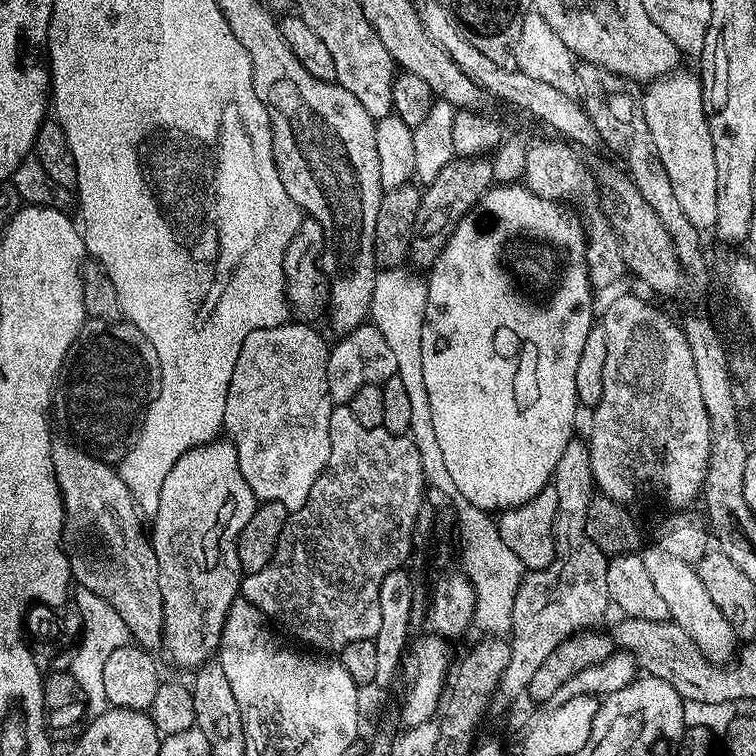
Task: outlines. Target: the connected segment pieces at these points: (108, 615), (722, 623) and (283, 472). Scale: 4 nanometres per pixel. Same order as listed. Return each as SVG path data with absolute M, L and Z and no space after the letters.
M83 590L77 591L74 596L74 604L84 604L84 609L82 606L74 606L80 613L82 635L74 649L70 671L84 695L87 715L89 717L101 716L104 709L109 707L106 689L102 686L102 670L106 666L106 658L110 658L111 652L118 650L118 646L129 643L128 627L126 622L122 622L122 618L118 618L118 610L114 610L114 606L110 606L110 602L98 598L98 594Z
M647 548L642 552L646 570L654 581L659 596L666 602L666 610L672 623L682 626L682 630L690 634L690 638L696 643L698 650L702 650L706 659L714 664L727 665L737 655L738 637L730 622L726 622L726 614L722 614L722 610L718 610L718 605L710 599L710 593L706 591L702 578L698 578L695 567L671 554L665 554L661 548Z
M292 323L246 334L226 394L223 426L227 439L236 448L242 478L246 478L246 486L250 486L257 501L282 502L289 513L306 506L306 498L310 498L310 490L314 490L314 482L318 482L330 458L330 414L334 407L326 382L329 341L324 341L311 323Z

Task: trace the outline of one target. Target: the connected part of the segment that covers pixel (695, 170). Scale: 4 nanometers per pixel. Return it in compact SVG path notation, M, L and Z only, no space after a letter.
M677 70L653 80L642 92L642 103L646 114L646 126L650 126L650 134L654 134L654 146L658 146L658 158L662 158L662 166L666 166L666 174L670 178L670 186L686 213L686 218L701 230L715 229L718 218L718 169L714 163L714 142L710 138L710 126L704 113L704 87L700 84L699 75L692 76L685 70Z

